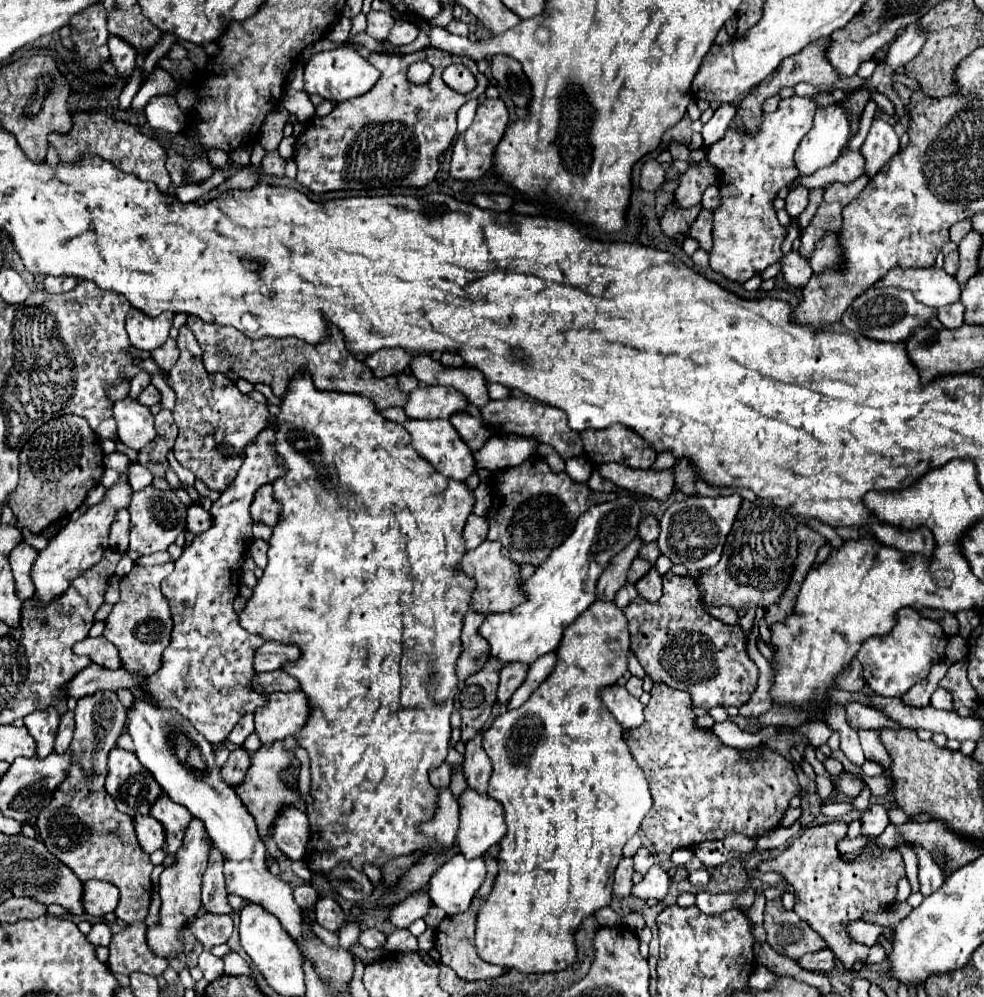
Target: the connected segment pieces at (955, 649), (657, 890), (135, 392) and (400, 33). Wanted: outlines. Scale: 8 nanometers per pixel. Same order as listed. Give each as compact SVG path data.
M952 636L946 644L946 658L950 662L960 662L962 658L966 658L966 654L968 654L966 640L962 636Z
M654 864L642 878L642 882L634 884L632 888L632 896L636 898L642 898L642 900L648 900L648 898L654 898L658 902L664 900L668 892L668 874L658 866Z
M138 372L132 382L130 382L130 390L128 390L128 398L138 398L140 392L150 384L150 374L148 372Z
M398 20L394 24L394 28L390 30L390 36L386 38L390 44L394 46L402 46L402 44L410 44L414 42L414 38L418 36L418 26L406 20Z

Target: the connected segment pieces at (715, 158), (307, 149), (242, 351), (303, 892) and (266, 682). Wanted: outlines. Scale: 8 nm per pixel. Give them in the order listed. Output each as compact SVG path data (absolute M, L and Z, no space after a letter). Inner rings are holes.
M792 96L792 98L780 100L776 112L770 112L770 114L764 112L762 114L756 134L750 132L748 128L728 128L726 136L710 146L708 160L720 172L720 184L718 184L718 188L720 188L720 206L714 210L714 228L712 228L714 246L712 246L712 252L710 252L712 270L724 274L730 280L736 280L736 282L744 284L756 272L762 272L770 264L776 264L776 262L782 260L780 244L786 238L788 228L780 226L772 202L786 184L792 184L800 176L800 172L796 170L796 164L794 164L794 152L796 152L798 144L802 142L802 138L810 132L814 114L816 114L816 104L814 104L812 98Z
M424 48L412 54L370 54L368 62L380 70L380 80L374 84L366 96L358 96L354 100L346 100L336 104L328 116L312 116L304 128L304 132L296 138L294 162L298 166L296 180L310 192L334 192L334 190L362 190L362 188L390 188L390 186L406 186L406 188L424 188L430 184L438 172L438 156L452 144L456 138L456 112L470 98L478 98L488 88L488 78L478 72L476 62L464 56L456 56L438 48ZM424 60L434 72L426 84L410 84L406 78L408 66ZM450 64L464 64L472 74L476 74L478 86L468 94L454 92L442 80L442 72Z
M188 316L186 326L194 332L200 348L202 348L202 362L206 372L222 372L228 376L232 382L248 380L248 382L264 382L272 388L276 398L282 398L288 390L290 380L298 372L310 372L312 382L318 390L328 390L328 392L352 392L366 396L374 402L378 410L390 408L390 406L404 406L406 396L404 392L398 390L396 378L374 378L370 374L370 368L366 368L364 362L356 360L354 354L348 352L346 342L340 338L340 332L330 336L330 340L322 340L320 344L308 344L298 338L260 338L252 340L238 332L236 328L230 326L216 326L216 324L204 324L198 320L198 316Z
M302 884L302 886L294 888L294 900L300 904L300 908L306 908L316 898L318 898L318 894L316 894L316 890L310 884Z
M280 670L258 674L258 680L254 680L254 684L258 684L258 688L262 688L262 692L268 692L268 694L270 692L294 692L294 690L298 690L298 682Z

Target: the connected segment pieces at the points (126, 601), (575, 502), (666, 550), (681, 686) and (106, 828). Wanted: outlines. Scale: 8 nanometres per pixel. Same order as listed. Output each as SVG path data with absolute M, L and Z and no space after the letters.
M174 562L162 566L134 566L128 576L120 578L120 600L106 618L104 636L118 648L122 666L130 672L154 674L162 664L162 652L170 644L172 618L160 582L174 570Z
M536 456L528 458L516 468L506 468L490 478L492 486L492 508L488 512L488 540L502 544L502 554L516 564L538 566L546 556L558 548L574 530L574 524L586 508L612 500L614 494L592 492L586 484L574 482L566 472L554 474L548 464Z
M690 496L680 502L674 502L660 520L660 536L658 546L664 556L668 556L674 564L684 564L688 570L706 570L718 564L726 536L734 524L734 518L740 510L742 496Z
M664 574L664 594L658 602L634 598L622 608L630 624L630 650L652 678L676 690L690 692L692 706L710 710L714 706L744 706L758 684L758 666L746 654L746 634L742 626L724 624L712 618L700 600L700 592L690 576Z
M96 692L78 700L74 710L74 738L70 752L74 752L74 764L66 780L54 790L50 804L38 814L36 826L46 848L66 864L82 882L90 878L106 880L120 890L120 902L114 910L116 918L124 920L130 928L114 934L110 942L110 960L108 966L118 974L144 972L160 976L168 962L156 956L146 944L146 926L144 918L150 906L152 892L152 862L150 856L142 852L134 836L134 824L128 814L118 812L112 796L104 788L106 780L106 760L110 750L116 746L118 736L122 734L126 722L126 708L116 696L102 696Z

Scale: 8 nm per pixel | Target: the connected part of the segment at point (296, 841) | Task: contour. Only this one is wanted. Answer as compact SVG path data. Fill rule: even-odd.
M284 808L274 822L272 838L288 860L302 860L308 844L308 818L298 808Z

